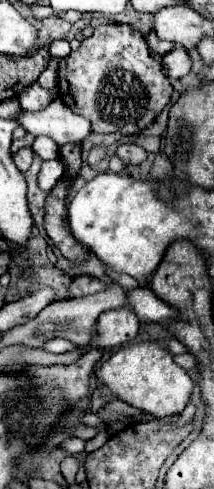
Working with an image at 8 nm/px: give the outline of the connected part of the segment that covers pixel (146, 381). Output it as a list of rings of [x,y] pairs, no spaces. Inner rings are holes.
[[[153,340],[121,348],[107,362],[103,362],[99,370],[95,370],[95,376],[107,388],[111,388],[111,392],[119,400],[123,400],[129,406],[135,406],[159,420],[181,414],[183,408],[187,406],[191,390],[193,390],[193,380],[185,374],[185,370],[181,366],[177,366],[173,362],[173,354],[163,350]]]

